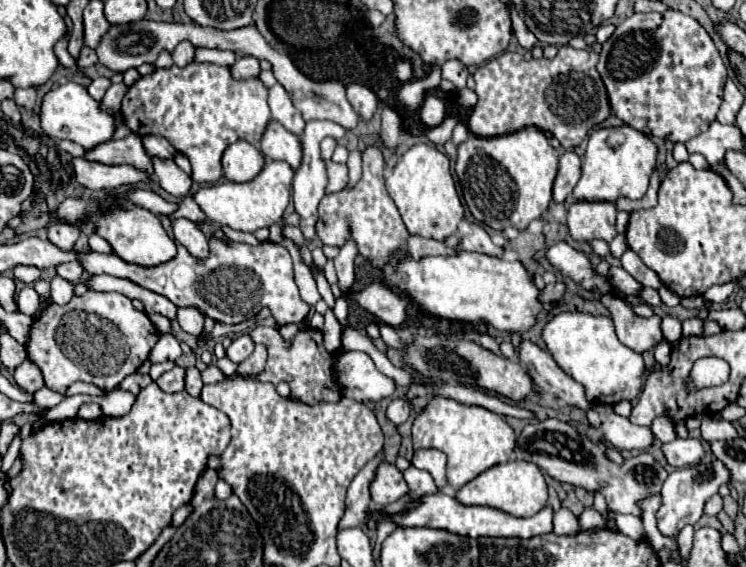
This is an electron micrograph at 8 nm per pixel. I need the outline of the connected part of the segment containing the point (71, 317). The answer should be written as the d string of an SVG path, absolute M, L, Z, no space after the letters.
M89 290L83 296L73 296L65 306L51 302L33 320L25 348L27 358L43 372L47 388L63 394L73 382L81 380L109 392L125 376L137 372L157 340L159 332L153 322L145 312L135 310L127 296Z

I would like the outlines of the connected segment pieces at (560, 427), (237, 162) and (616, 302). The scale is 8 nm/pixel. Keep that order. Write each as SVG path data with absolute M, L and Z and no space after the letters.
M557 418L533 420L529 426L525 426L521 436L517 438L517 448L513 456L515 460L537 464L559 482L587 488L589 494L603 494L609 510L617 514L633 514L637 518L641 518L643 514L639 502L659 494L665 478L669 476L665 468L647 452L631 456L623 464L615 464L601 446L585 440L579 432L575 432L573 426Z
M237 140L223 154L223 174L231 182L249 182L263 166L263 152L245 140Z
M613 294L601 296L601 304L609 310L619 340L631 350L643 354L655 348L663 338L659 316L651 316L651 318L637 316L619 296Z

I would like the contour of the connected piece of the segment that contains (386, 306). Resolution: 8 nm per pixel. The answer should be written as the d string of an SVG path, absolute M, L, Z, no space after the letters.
M373 282L365 290L349 294L349 300L361 306L363 310L371 312L383 324L399 326L405 320L407 300L399 292L385 286L383 282Z

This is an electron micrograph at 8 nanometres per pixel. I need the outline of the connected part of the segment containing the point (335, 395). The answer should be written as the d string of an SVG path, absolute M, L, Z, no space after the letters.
M257 326L249 332L249 336L255 344L267 346L269 356L267 356L265 370L259 374L261 382L279 384L279 382L285 380L291 386L291 398L307 402L307 404L317 404L319 400L327 400L327 402L341 400L341 390L337 388L337 382L333 380L333 364L337 362L337 356L341 356L345 352L343 346L335 354L327 352L325 346L323 346L323 334L319 334L317 330L311 330L311 328L301 330L295 336L293 344L289 344L289 346L285 346L277 328Z

